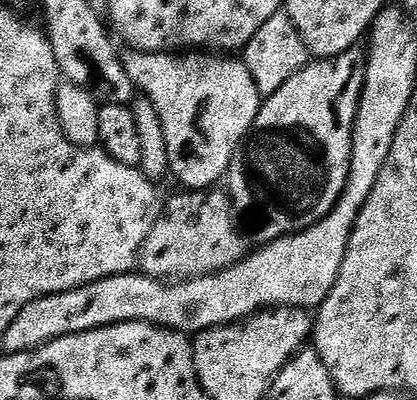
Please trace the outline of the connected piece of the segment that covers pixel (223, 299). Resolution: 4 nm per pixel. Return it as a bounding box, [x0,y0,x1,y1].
[19,191,361,348]

